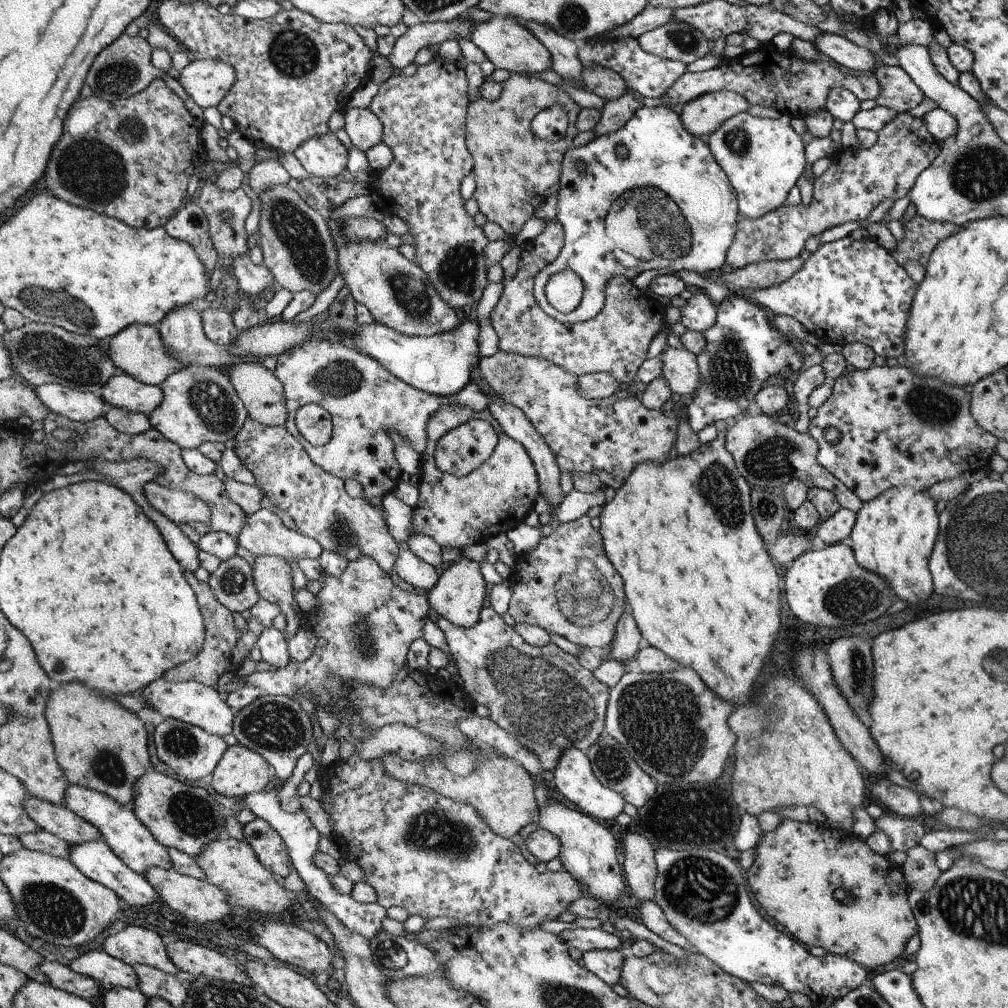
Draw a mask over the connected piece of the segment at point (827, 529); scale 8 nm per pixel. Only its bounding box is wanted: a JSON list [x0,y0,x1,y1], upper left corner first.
[816,508,857,546]

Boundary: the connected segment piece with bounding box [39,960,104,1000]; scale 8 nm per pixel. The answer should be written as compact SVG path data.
M43 960L39 970L48 978L50 985L75 996L83 997L85 1000L99 1000L104 993L103 988L96 980L77 974L69 966L64 966L60 962Z

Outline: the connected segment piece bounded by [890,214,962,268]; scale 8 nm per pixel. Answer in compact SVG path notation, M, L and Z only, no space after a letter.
M904 214L900 222L904 228L904 238L898 242L896 250L890 254L902 267L906 262L916 260L926 268L929 257L940 240L952 236L962 228L948 222L932 222L918 214L912 218L906 218Z

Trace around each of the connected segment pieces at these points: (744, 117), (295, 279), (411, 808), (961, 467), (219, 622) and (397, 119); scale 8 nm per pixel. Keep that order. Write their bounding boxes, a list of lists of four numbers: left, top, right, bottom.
[[705,111,807,220],[257,184,339,296],[322,754,587,930],[809,365,998,503],[163,570,282,688],[369,59,490,308]]

